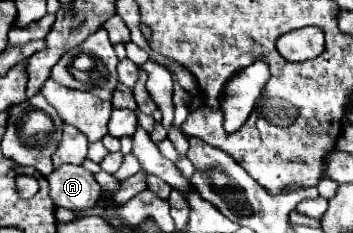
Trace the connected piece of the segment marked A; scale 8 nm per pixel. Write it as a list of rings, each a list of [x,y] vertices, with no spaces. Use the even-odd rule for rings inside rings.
[[[61,166],[47,176],[47,182],[51,200],[61,208],[87,210],[101,198],[101,188],[97,186],[93,174],[83,166]]]

